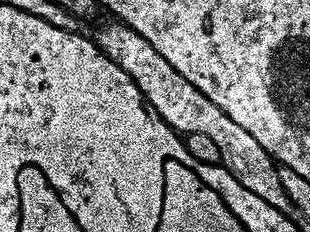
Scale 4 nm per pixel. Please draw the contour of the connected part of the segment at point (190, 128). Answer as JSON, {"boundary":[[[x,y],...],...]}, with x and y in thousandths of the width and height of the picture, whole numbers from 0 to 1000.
{"boundary":[[[352,86],[306,147],[306,177],[345,246],[384,276],[384,293],[397,293],[397,310],[410,310],[423,345],[435,345],[448,397],[461,397],[461,414],[503,466],[513,500],[526,500],[555,560],[587,586],[681,586],[681,603],[706,621],[713,716],[742,733],[758,776],[771,776],[771,793],[797,810],[797,828],[823,828],[835,862],[861,862],[861,879],[874,879],[890,905],[935,901],[932,849],[926,828],[913,828],[913,793],[900,776],[897,703],[884,698],[848,621],[835,621],[835,603],[823,603],[810,569],[771,552],[771,534],[758,534],[758,517],[745,517],[745,500],[732,500],[719,466],[706,466],[706,448],[681,448],[681,431],[668,431],[655,397],[642,397],[590,328],[577,328],[577,310],[565,310],[565,293],[552,293],[552,276],[539,276],[539,259],[526,259],[526,241],[513,241],[513,224],[487,207],[487,190],[461,172],[461,155],[448,155],[448,138],[397,95]]]}

